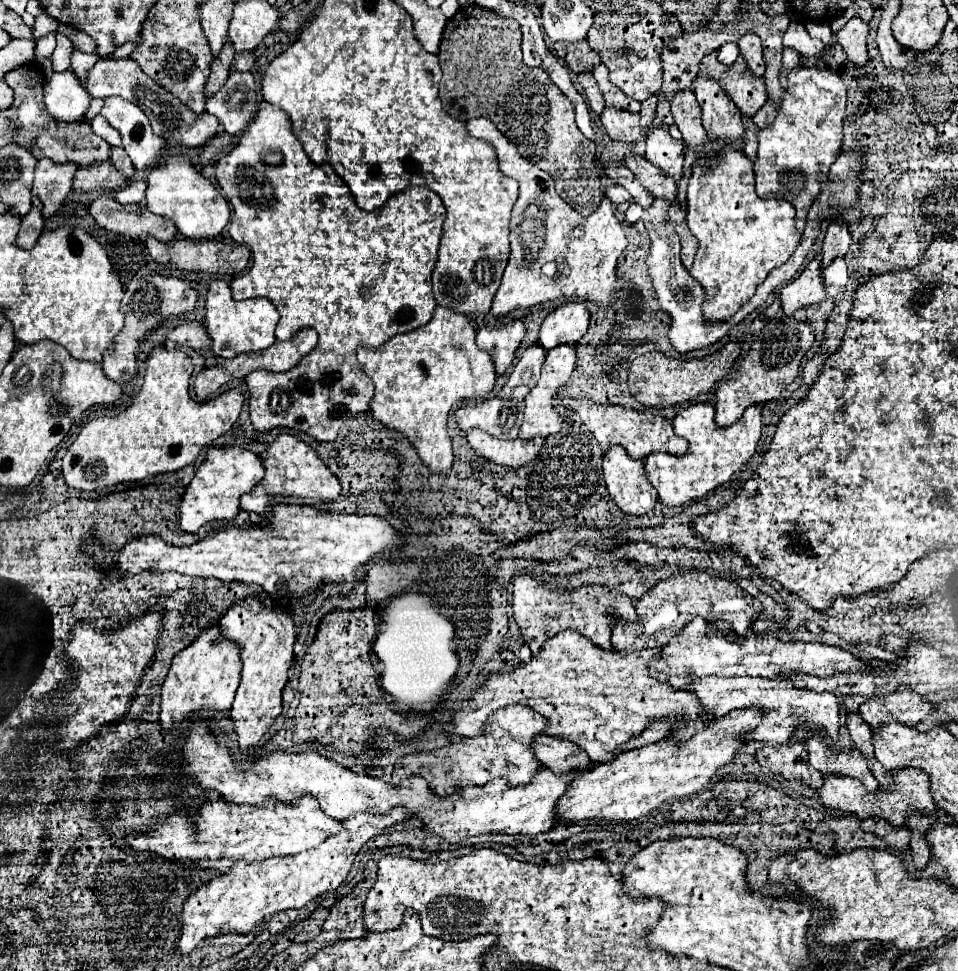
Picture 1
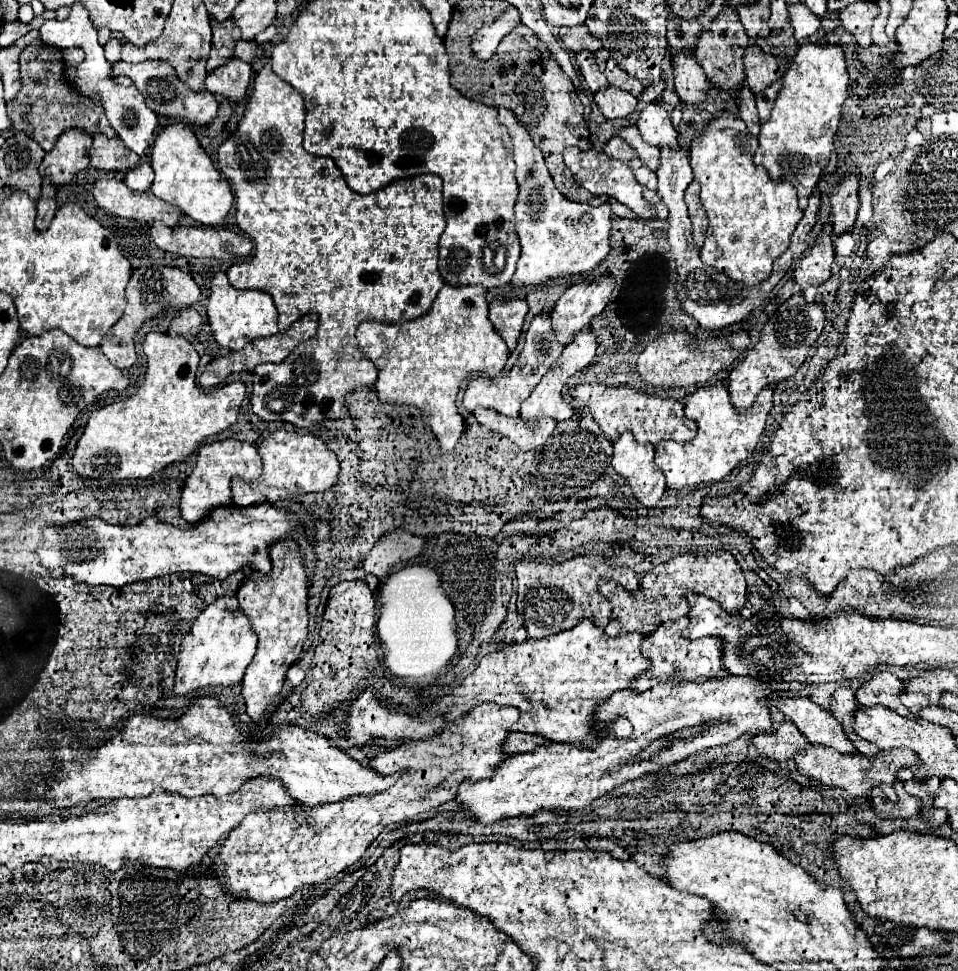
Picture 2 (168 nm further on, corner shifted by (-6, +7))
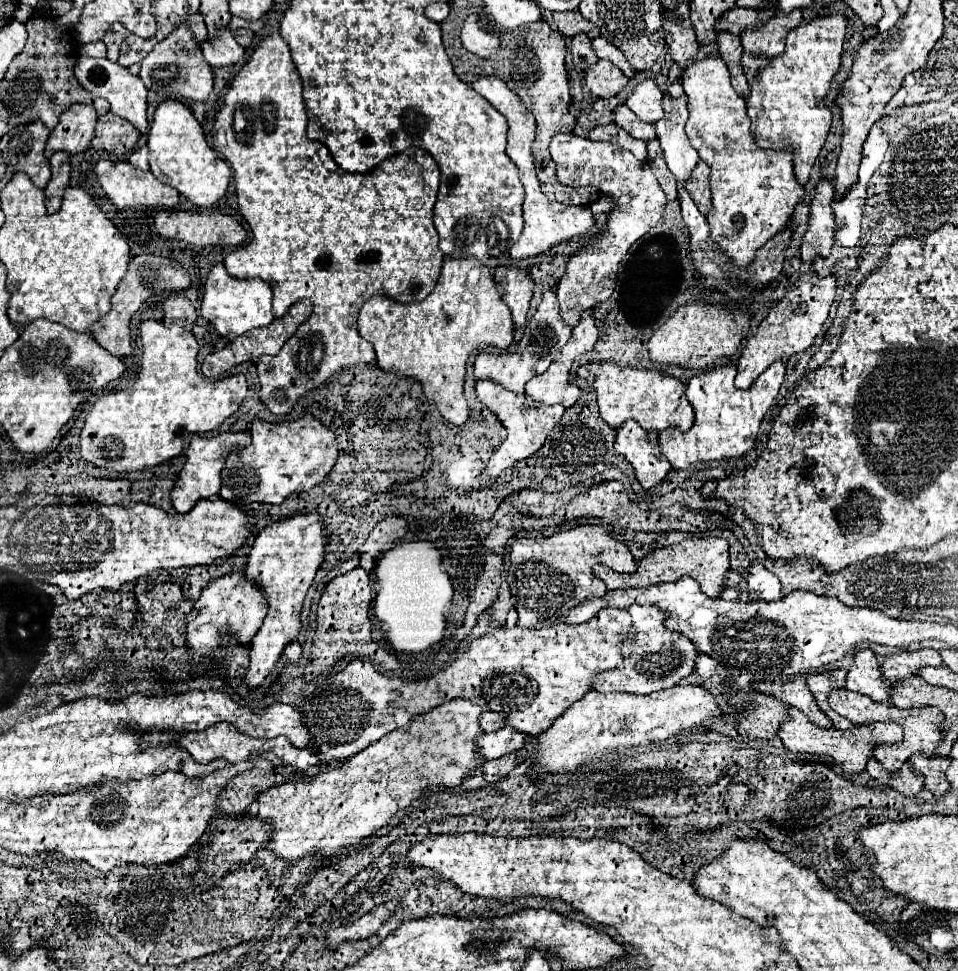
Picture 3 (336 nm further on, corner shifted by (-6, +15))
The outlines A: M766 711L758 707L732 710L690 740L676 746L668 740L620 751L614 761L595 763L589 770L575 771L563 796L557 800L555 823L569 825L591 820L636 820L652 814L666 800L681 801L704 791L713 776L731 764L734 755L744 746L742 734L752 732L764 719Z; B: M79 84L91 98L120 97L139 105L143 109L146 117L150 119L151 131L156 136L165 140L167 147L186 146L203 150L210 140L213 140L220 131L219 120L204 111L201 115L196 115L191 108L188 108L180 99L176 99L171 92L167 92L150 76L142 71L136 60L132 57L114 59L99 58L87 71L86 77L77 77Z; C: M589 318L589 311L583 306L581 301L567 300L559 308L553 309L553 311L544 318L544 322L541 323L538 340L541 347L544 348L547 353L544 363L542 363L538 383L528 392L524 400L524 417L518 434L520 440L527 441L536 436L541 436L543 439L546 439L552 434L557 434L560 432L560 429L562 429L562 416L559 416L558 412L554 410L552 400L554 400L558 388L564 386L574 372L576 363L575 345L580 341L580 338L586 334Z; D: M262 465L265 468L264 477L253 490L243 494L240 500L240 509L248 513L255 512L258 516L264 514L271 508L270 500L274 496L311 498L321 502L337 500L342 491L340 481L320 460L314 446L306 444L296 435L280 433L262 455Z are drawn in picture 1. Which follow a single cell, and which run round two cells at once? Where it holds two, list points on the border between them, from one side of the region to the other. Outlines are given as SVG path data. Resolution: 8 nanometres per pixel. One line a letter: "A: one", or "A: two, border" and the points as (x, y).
A: one
B: one
C: two, border (574, 345), (572, 343), (560, 343), (547, 351)
D: one

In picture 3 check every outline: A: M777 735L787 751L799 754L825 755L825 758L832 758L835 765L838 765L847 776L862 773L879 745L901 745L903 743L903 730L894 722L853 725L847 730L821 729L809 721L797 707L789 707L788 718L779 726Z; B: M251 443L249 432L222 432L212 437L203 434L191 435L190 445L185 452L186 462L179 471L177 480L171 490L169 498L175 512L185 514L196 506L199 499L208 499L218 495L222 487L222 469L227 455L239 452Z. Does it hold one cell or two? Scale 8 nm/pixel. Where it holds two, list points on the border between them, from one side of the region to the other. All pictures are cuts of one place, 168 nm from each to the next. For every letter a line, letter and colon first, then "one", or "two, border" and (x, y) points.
A: one
B: one

